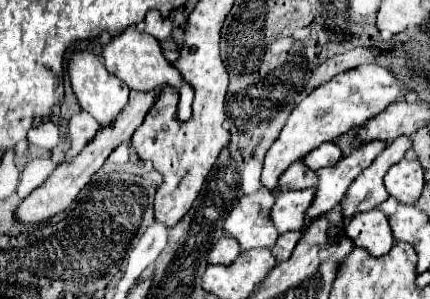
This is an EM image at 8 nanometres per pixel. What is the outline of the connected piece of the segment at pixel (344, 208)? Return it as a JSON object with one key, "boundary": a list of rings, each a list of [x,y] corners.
{"boundary":[[[399,136],[397,140],[387,144],[387,148],[379,154],[379,158],[373,160],[373,164],[371,164],[371,168],[367,168],[367,172],[361,172],[357,176],[355,184],[351,184],[351,188],[347,190],[343,204],[339,204],[339,210],[343,212],[343,224],[347,224],[347,220],[351,220],[351,216],[371,210],[371,208],[375,208],[375,204],[389,198],[389,194],[383,186],[383,176],[395,162],[399,162],[405,156],[405,152],[409,148],[411,148],[409,136]]]}

